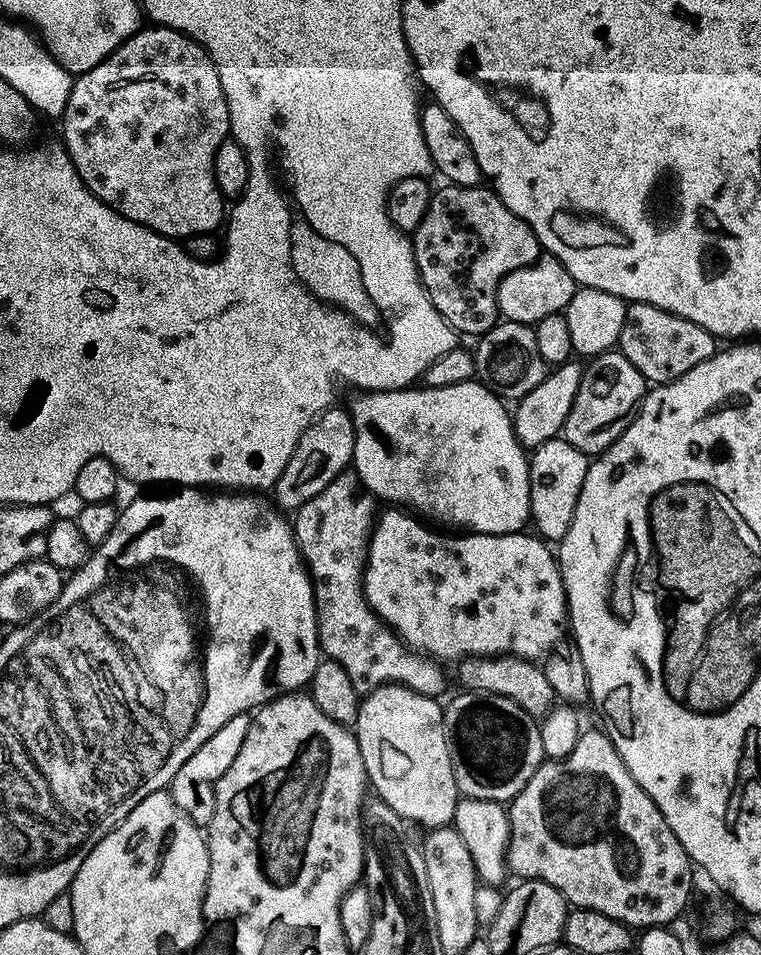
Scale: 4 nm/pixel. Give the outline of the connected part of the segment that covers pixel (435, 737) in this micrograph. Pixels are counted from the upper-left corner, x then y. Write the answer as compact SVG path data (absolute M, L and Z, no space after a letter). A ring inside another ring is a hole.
M384 684L361 699L354 725L369 785L402 819L425 824L428 830L453 823L458 799L440 702L403 684Z

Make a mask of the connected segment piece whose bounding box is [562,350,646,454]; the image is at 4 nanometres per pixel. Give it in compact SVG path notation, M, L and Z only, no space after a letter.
M619 350L604 352L589 364L592 365L587 365L584 381L580 383L580 389L572 403L562 436L585 454L599 454L604 451L606 440L596 435L603 428L618 423L624 415L627 417L639 405L646 395L646 381L641 372L630 366L630 362Z

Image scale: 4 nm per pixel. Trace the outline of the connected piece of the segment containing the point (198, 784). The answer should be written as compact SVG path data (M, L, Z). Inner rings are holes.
M247 715L235 716L226 726L204 743L190 759L176 772L176 777L170 783L170 795L177 808L192 819L197 826L207 826L214 818L216 805L216 784L230 770L234 758L238 758L238 750L242 750L242 742L248 733L250 720Z

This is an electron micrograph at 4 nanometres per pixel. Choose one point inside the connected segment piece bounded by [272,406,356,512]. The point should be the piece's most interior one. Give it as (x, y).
(324, 452)

